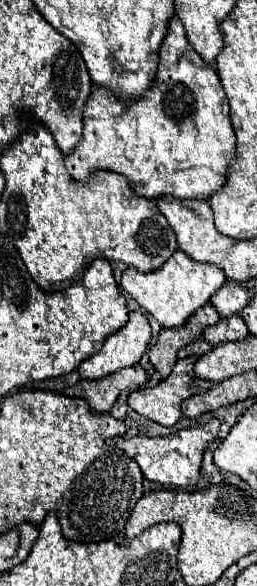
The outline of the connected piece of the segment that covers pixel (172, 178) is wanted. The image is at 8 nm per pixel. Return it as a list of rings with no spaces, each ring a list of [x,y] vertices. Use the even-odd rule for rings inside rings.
[[[177,16],[169,20],[167,34],[159,48],[159,68],[153,84],[135,100],[119,100],[111,90],[93,86],[83,110],[83,134],[73,152],[65,156],[73,180],[87,182],[91,172],[113,170],[127,176],[139,196],[155,200],[171,194],[177,198],[211,198],[225,182],[229,162],[235,154],[235,134],[229,120],[229,104],[217,70],[189,46],[185,28]]]

